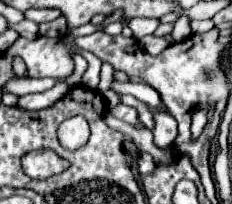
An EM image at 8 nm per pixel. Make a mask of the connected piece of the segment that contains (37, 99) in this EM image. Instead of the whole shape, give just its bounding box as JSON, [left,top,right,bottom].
[18,83,68,111]

